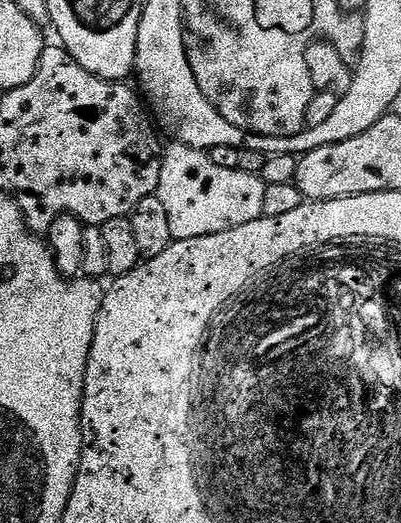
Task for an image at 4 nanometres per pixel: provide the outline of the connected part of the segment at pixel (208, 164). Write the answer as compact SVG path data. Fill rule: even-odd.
M177 141L171 144L162 152L156 193L168 213L168 226L172 228L174 240L208 237L262 218L267 184L261 175L238 169L220 169L220 165L215 165L205 150Z

